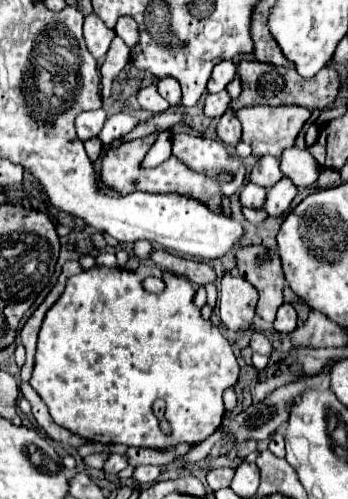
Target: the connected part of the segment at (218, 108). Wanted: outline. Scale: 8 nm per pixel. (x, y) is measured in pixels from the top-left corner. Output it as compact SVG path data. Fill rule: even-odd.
M222 90L216 94L208 94L204 112L210 118L220 118L228 110L228 106L230 106L230 94L228 94L228 90Z

